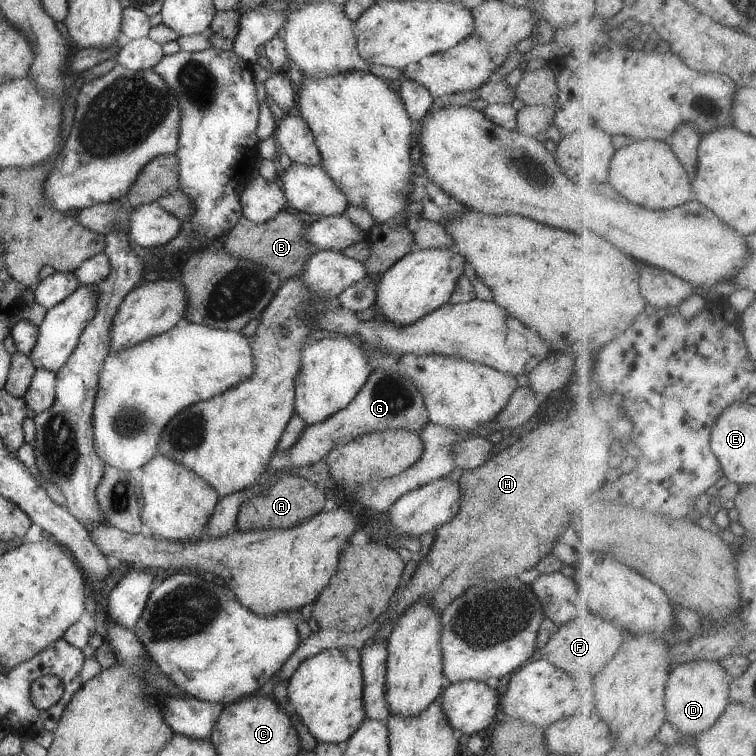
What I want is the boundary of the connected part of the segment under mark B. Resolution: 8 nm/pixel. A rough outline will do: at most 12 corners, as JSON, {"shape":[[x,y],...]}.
{"shape":[[289,210],[272,220],[242,216],[223,250],[283,281],[318,251],[308,224]]}

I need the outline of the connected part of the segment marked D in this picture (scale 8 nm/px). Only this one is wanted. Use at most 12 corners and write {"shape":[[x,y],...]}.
{"shape":[[720,661],[677,666],[668,722],[680,735],[712,730],[733,701]]}

